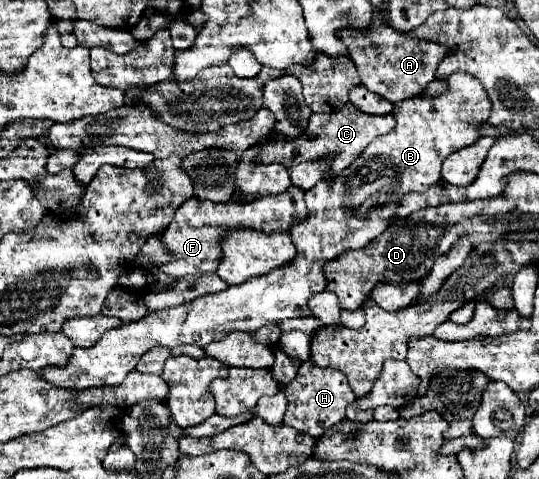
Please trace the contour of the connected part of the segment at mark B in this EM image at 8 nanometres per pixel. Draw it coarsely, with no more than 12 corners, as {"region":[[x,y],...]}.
{"region":[[474,76],[306,190],[290,264],[150,312],[38,374],[114,386],[154,346],[310,316],[324,262],[368,246],[490,116]]}

